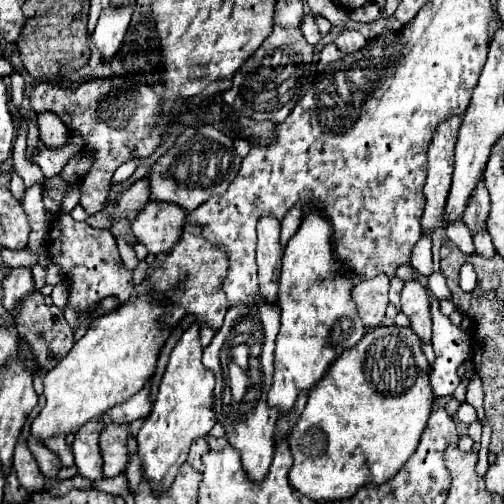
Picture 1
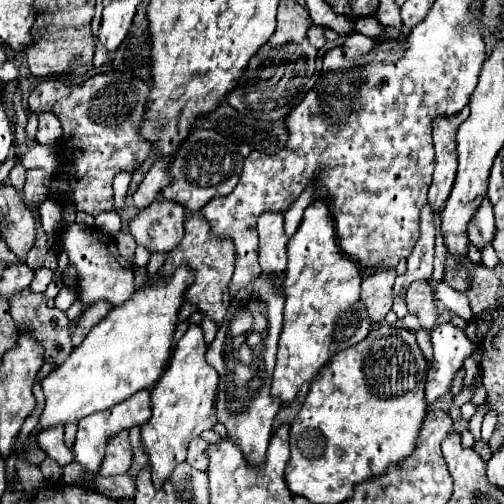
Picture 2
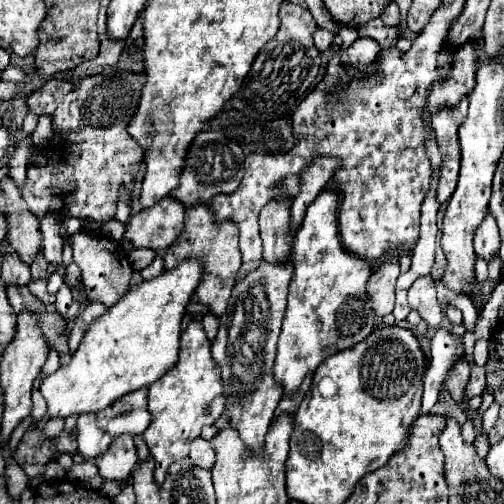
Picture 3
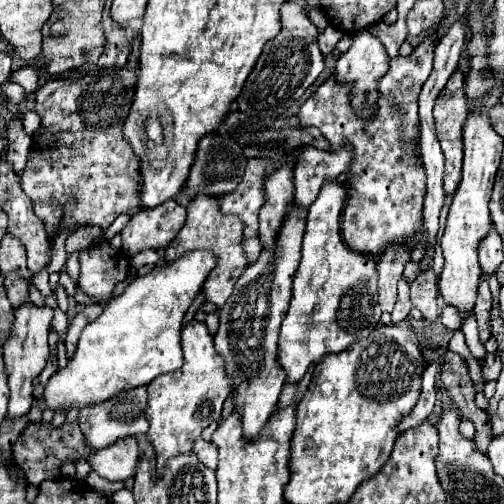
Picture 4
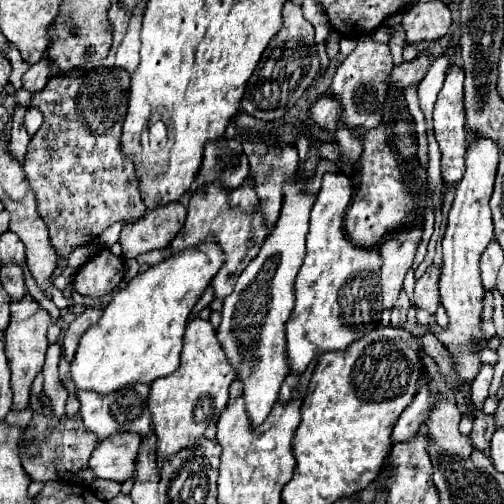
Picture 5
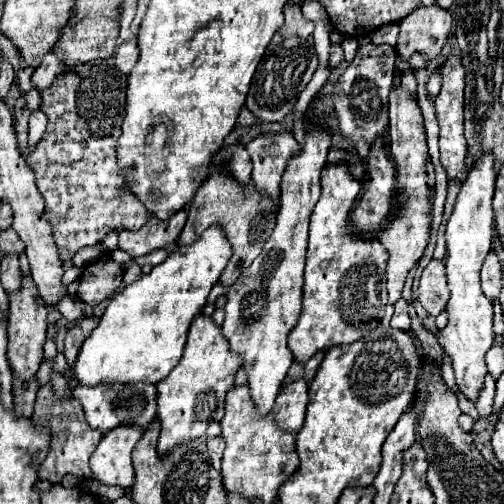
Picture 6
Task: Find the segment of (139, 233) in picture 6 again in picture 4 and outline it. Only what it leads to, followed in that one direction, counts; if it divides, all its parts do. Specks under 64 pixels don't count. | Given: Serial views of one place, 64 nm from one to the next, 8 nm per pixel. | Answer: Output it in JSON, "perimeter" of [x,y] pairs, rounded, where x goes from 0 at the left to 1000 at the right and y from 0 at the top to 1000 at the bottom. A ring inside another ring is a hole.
{"perimeter":[[[329,397],[310,413],[270,421],[242,456],[242,496],[262,508],[278,496],[325,496],[369,440],[369,413]]]}

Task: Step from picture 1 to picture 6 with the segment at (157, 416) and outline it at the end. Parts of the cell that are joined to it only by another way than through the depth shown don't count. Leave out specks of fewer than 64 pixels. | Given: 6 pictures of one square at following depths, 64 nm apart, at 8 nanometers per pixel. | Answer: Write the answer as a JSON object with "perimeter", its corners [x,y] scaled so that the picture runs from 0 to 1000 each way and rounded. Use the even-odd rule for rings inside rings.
{"perimeter":[[[389,627],[377,655],[365,702],[341,742],[310,762],[310,825],[317,833],[313,901],[333,901],[369,873],[401,869],[409,845],[421,833],[440,833],[444,794],[464,762],[464,746],[480,722],[480,710],[456,702],[452,679],[437,659],[437,647],[413,627]]]}

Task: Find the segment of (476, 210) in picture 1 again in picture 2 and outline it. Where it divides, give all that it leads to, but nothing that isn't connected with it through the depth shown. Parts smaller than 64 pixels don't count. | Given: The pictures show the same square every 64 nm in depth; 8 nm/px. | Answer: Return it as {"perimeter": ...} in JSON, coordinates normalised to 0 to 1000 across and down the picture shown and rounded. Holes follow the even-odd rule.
{"perimeter":[[[960,389],[960,401],[952,405],[944,429],[937,429],[933,444],[929,444],[929,468],[933,480],[944,492],[956,492],[956,484],[976,480],[976,460],[980,460],[980,425],[976,425],[976,405],[972,397]]]}

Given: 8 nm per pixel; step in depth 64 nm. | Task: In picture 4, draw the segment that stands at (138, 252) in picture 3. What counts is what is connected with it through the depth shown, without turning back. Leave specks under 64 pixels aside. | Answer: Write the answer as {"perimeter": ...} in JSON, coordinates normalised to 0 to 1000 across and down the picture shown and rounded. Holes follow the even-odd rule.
{"perimeter":[[[286,496],[286,500],[274,500],[270,508],[258,508],[258,520],[270,536],[278,536],[290,524],[310,524],[313,516],[317,516],[317,504],[310,496]]]}

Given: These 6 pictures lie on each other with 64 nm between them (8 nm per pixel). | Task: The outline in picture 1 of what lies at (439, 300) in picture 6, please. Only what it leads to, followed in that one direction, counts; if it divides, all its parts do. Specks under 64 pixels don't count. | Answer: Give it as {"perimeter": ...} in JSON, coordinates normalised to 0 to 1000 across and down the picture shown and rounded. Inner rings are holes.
{"perimeter":[[[806,560],[794,583],[794,611],[813,631],[813,651],[833,667],[837,679],[857,675],[857,635],[853,635],[853,579],[833,560]]]}

